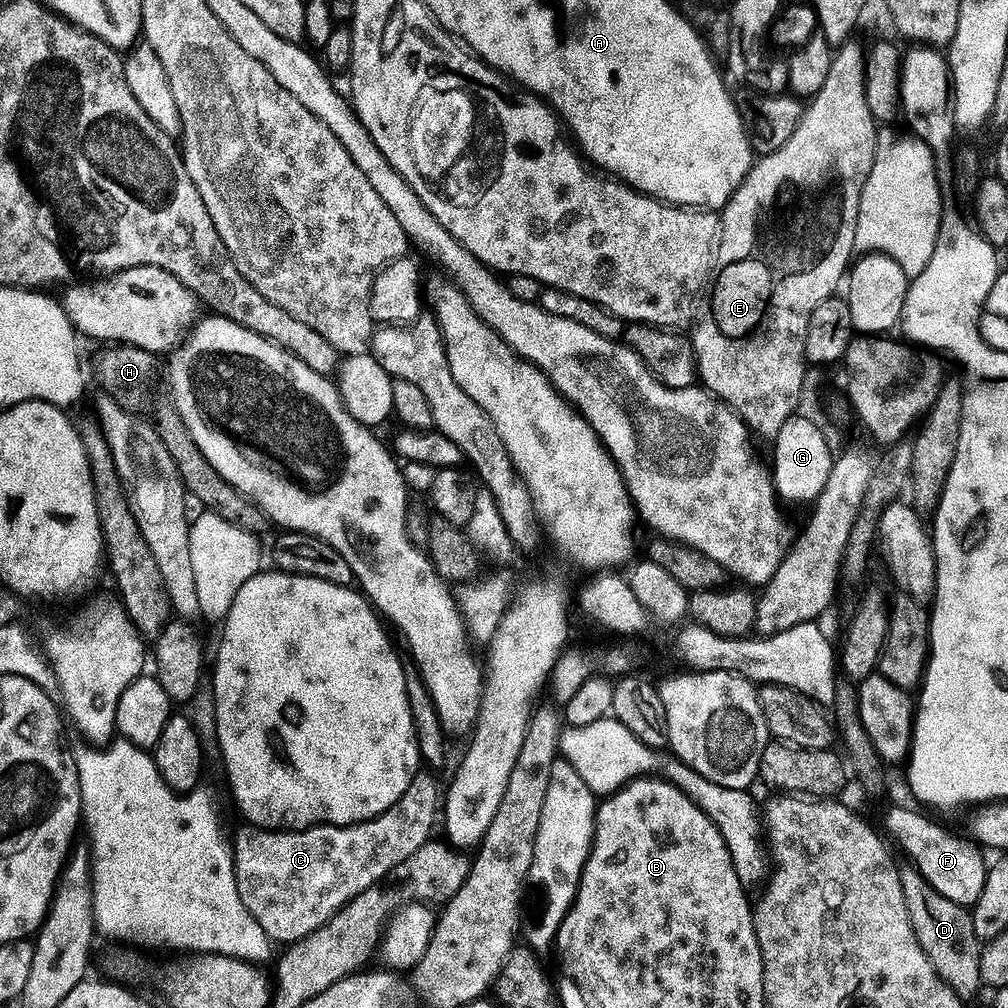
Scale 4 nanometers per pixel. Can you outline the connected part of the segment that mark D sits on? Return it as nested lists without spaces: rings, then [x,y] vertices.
[[[913,864],[899,867],[903,893],[906,894],[907,909],[910,910],[911,924],[914,926],[919,944],[934,962],[939,976],[959,994],[963,1000],[970,1000],[984,983],[981,978],[981,954],[984,946],[974,930],[972,913],[969,909],[938,894],[924,875]]]

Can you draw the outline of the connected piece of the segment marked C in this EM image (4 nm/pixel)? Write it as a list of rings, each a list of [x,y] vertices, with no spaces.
[[[428,770],[417,772],[415,778],[410,782],[410,790],[406,790],[406,794],[402,794],[402,798],[398,798],[396,805],[390,810],[386,810],[386,814],[382,814],[373,820],[367,820],[364,824],[352,824],[349,828],[321,826],[318,828],[307,828],[305,832],[281,832],[255,826],[244,826],[244,829],[236,836],[236,846],[234,844],[236,885],[246,910],[256,919],[258,926],[262,926],[262,930],[266,930],[269,940],[277,945],[284,944],[283,946],[291,946],[297,944],[300,940],[305,940],[310,934],[317,932],[323,924],[330,923],[336,917],[337,912],[343,910],[354,898],[358,898],[363,892],[373,888],[375,884],[387,880],[395,868],[402,866],[402,862],[406,862],[406,858],[418,854],[418,850],[422,850],[422,846],[430,843],[433,839],[432,831],[438,828],[438,817],[442,812],[442,788],[436,785],[434,777],[436,776]]]

